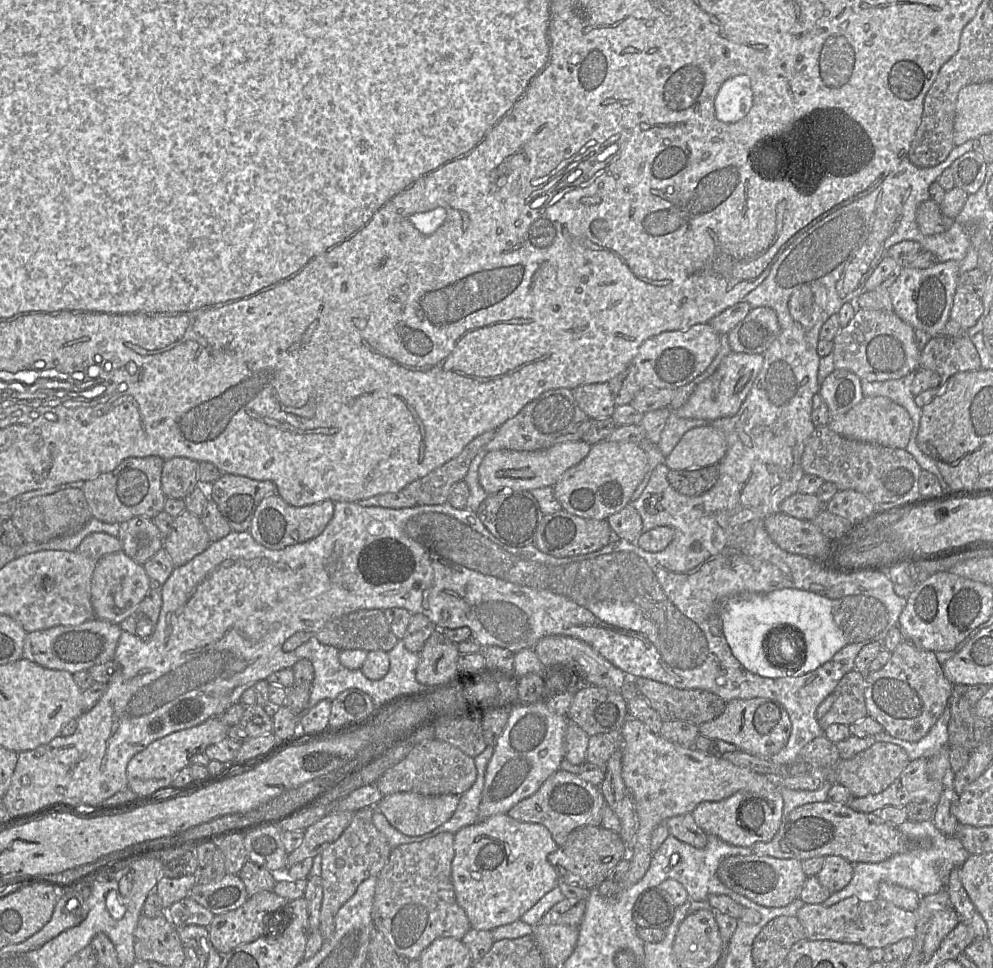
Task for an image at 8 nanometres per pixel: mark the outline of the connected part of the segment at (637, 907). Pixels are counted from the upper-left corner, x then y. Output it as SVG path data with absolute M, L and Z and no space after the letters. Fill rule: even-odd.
M657 888L642 892L633 908L633 920L638 927L666 929L672 922L676 907L670 897Z

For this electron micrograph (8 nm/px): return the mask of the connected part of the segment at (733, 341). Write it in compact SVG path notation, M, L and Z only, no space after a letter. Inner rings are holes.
M756 307L728 333L728 342L734 353L763 354L779 332L775 311Z

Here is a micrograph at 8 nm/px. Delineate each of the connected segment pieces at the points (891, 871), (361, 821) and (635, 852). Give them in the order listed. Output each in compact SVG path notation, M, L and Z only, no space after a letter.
M907 820L898 826L900 832L909 841L909 848L891 858L877 863L854 864L854 875L850 883L842 890L833 893L822 904L831 907L847 898L857 897L861 901L872 901L879 898L879 885L891 882L916 891L921 897L938 893L947 886L950 873L954 868L961 867L971 855L956 836L943 834L933 820L912 822Z
M372 808L355 812L351 824L334 843L322 852L322 887L320 931L324 940L329 939L335 931L335 918L341 906L355 893L357 887L370 876L377 876L386 865L392 847L386 837L374 826Z
M632 717L625 720L620 732L623 737L622 778L626 793L634 800L637 831L632 851L629 853L630 868L618 882L619 891L625 891L636 884L647 872L652 858L652 833L665 820L692 813L702 802L721 801L739 791L760 792L781 788L815 791L823 784L822 778L816 776L763 775L736 766L721 755L705 754L694 747L672 743L659 734L652 733L644 723Z

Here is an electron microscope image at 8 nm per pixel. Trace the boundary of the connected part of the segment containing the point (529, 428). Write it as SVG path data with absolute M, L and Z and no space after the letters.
M571 389L548 390L498 427L495 436L486 444L485 449L488 452L499 449L536 451L564 442L578 441L588 430L592 420L579 407Z

